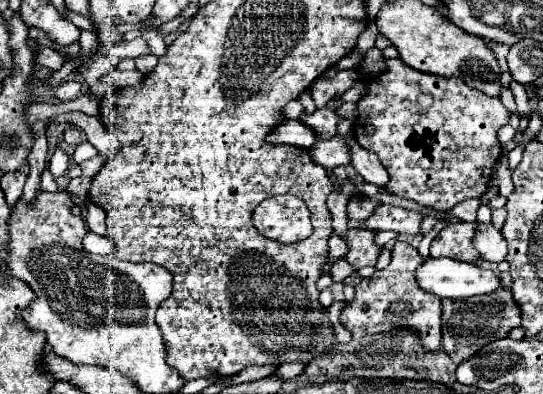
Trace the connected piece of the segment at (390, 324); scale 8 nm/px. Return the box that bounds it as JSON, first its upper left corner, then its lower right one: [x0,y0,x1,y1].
[341,241,441,351]

